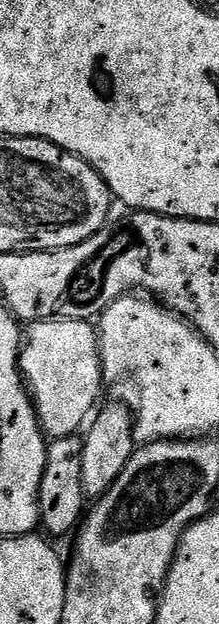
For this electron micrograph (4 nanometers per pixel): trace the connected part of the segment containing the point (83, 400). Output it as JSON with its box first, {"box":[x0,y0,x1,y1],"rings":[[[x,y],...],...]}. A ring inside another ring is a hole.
{"box":[19,319,105,439],"rings":[[[56,319],[30,322],[28,329],[31,330],[28,333],[26,330],[25,340],[21,345],[19,368],[34,400],[35,412],[39,414],[39,422],[43,426],[44,434],[51,439],[78,434],[96,412],[100,404],[99,392],[105,388],[103,358],[99,356],[99,334],[96,326],[91,321]]]}

